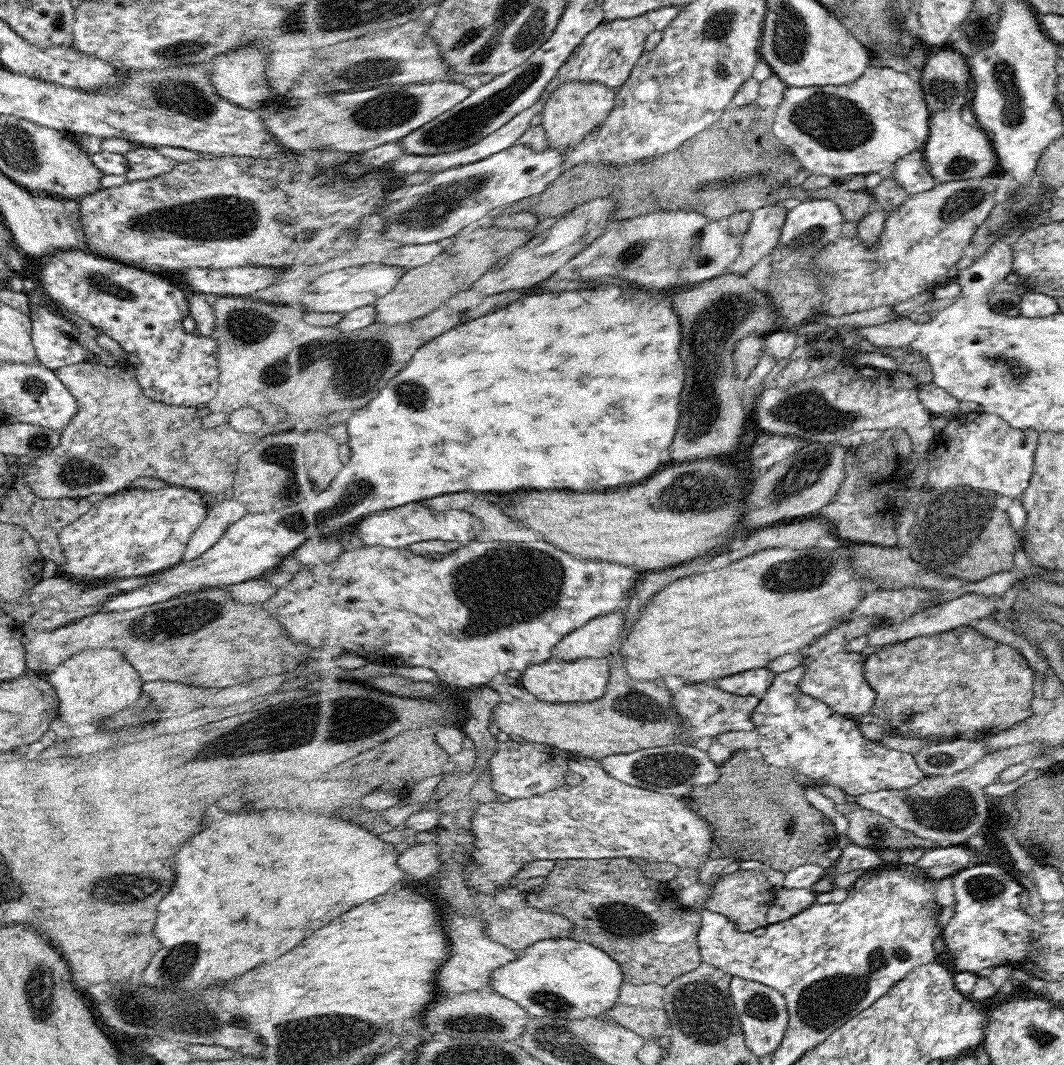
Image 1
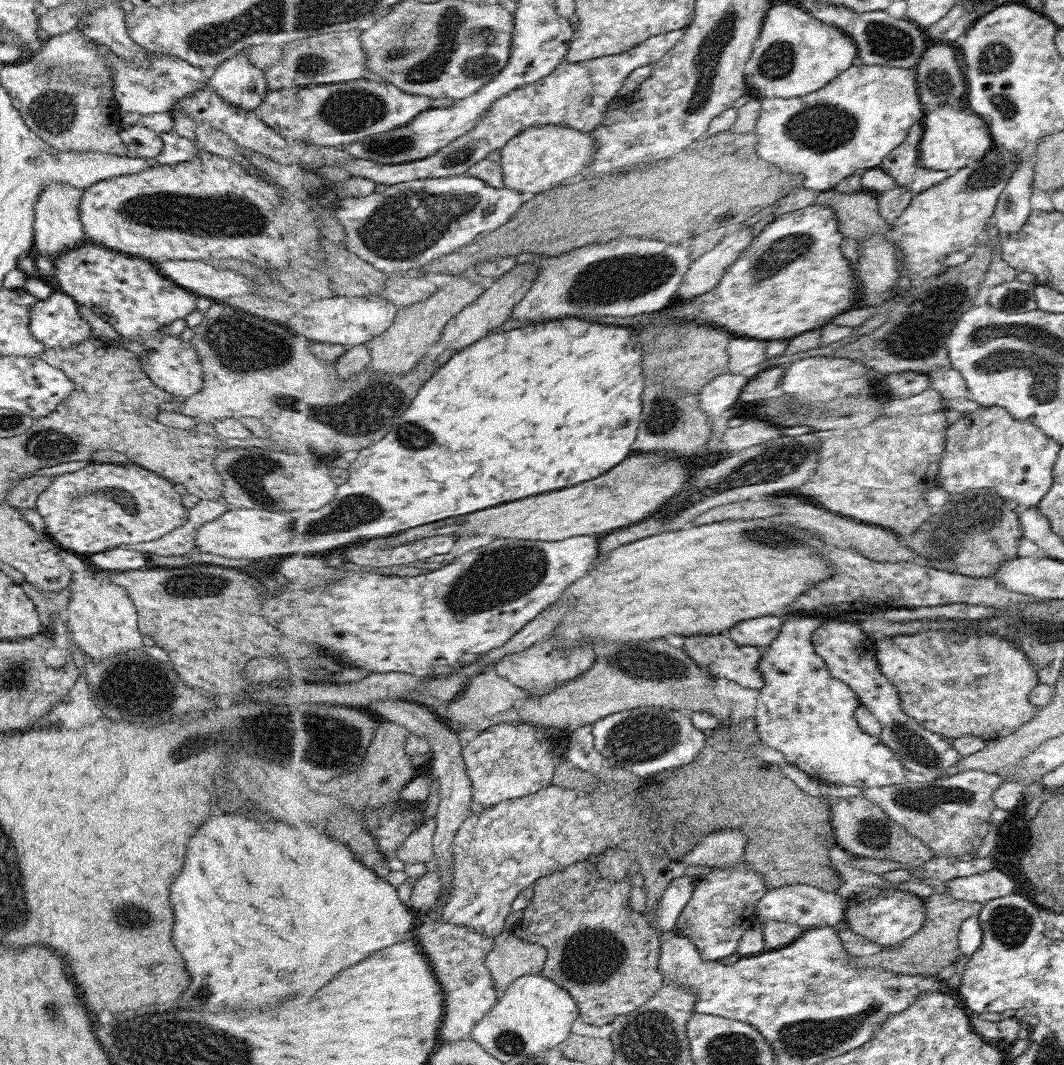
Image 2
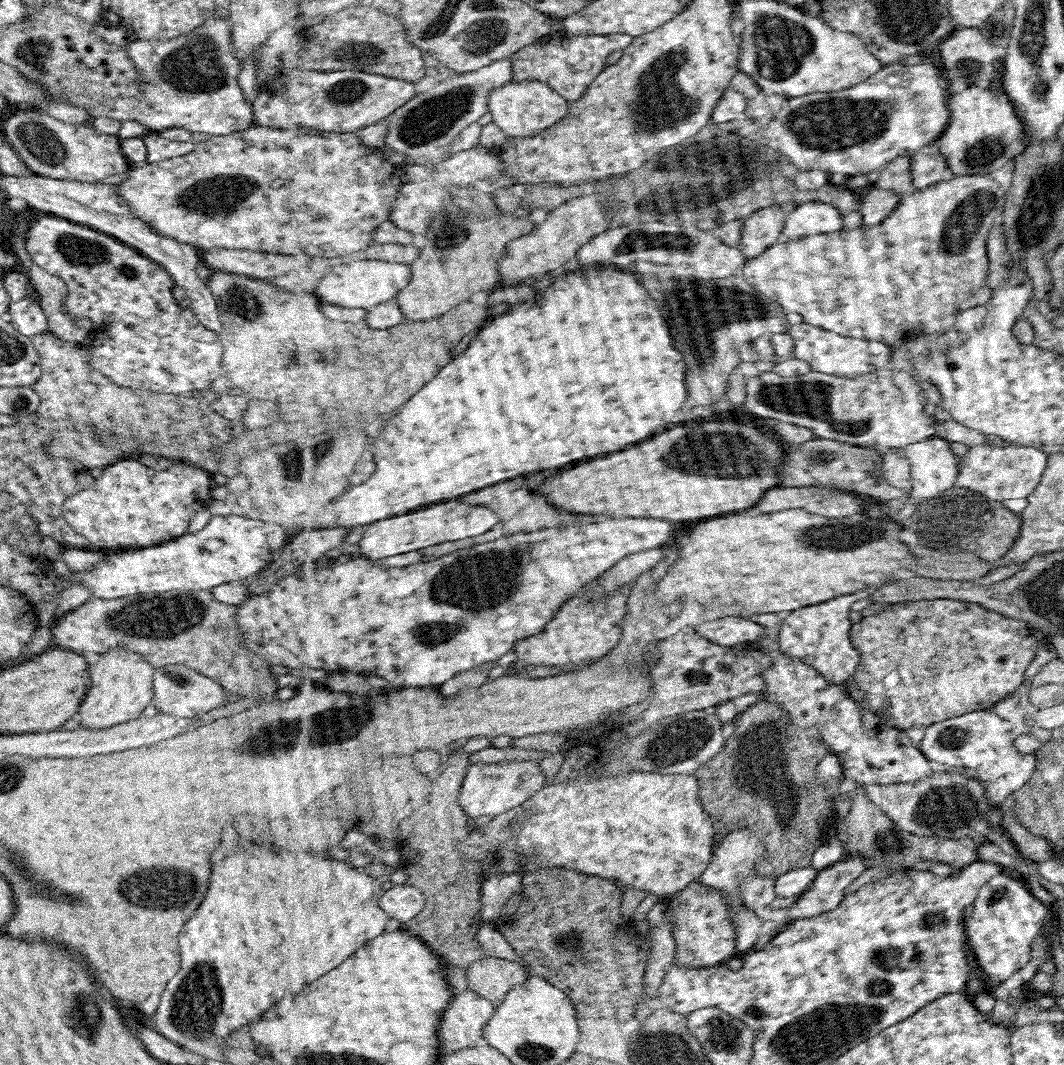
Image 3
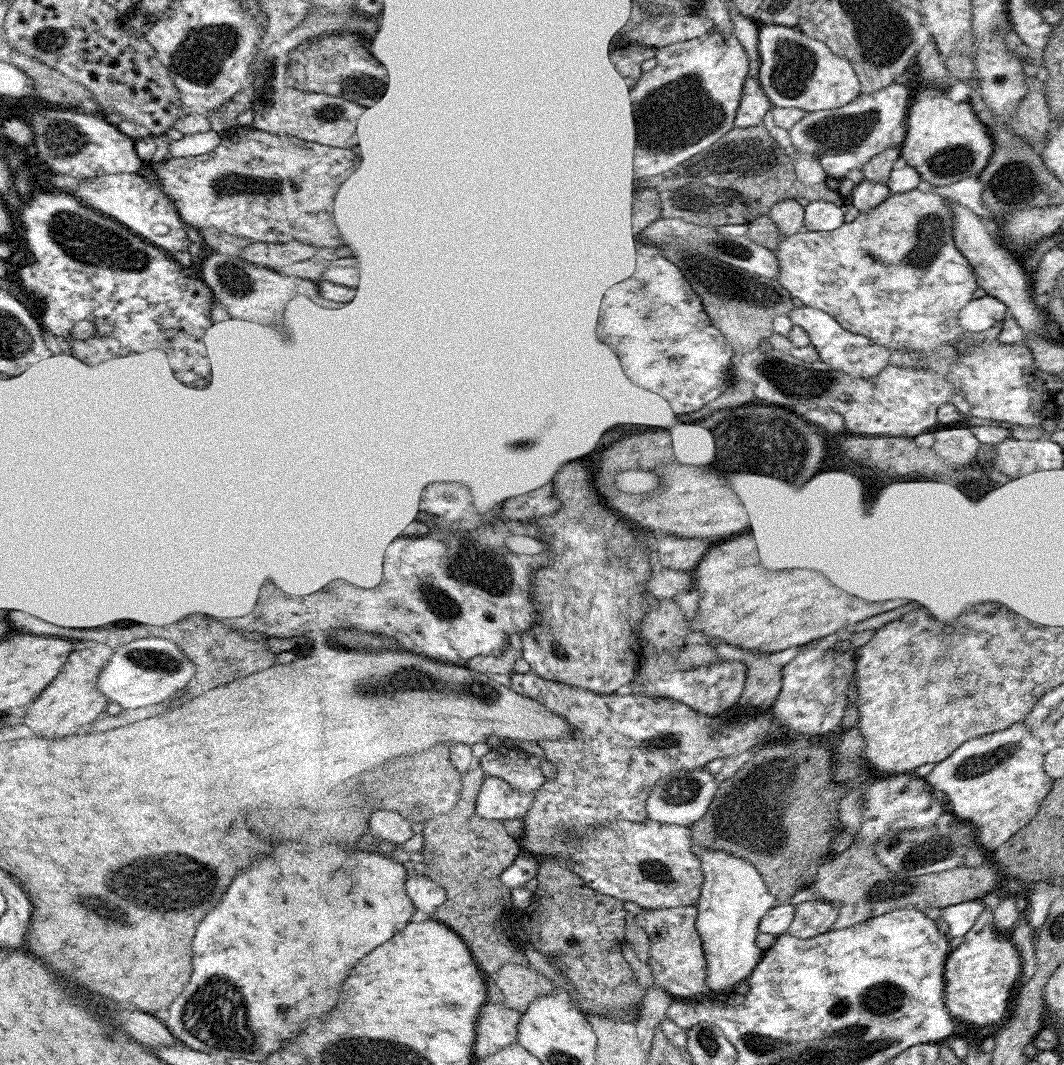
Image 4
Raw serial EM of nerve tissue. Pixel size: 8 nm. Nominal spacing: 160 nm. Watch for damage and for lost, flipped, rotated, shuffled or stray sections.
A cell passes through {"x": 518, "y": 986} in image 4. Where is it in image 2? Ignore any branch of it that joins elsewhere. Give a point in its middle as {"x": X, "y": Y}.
{"x": 509, "y": 958}

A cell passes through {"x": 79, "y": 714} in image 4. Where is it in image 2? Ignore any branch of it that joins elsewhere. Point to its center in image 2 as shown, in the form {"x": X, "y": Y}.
{"x": 100, "y": 618}

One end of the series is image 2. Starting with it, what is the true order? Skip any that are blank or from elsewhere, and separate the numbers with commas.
2, 1, 3, 4

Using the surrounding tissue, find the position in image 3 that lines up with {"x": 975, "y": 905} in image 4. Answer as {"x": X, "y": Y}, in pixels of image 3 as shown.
{"x": 990, "y": 863}

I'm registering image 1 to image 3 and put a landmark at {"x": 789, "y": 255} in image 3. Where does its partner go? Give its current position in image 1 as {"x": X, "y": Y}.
{"x": 797, "y": 247}

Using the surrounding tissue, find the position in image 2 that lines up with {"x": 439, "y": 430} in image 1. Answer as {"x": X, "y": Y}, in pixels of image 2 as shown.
{"x": 447, "y": 463}

